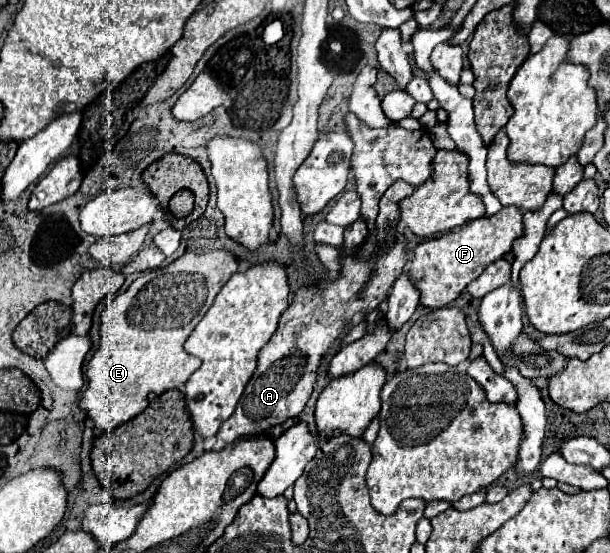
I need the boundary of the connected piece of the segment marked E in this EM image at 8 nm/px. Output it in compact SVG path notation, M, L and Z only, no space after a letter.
M230 251L204 255L186 253L168 267L146 271L102 315L102 341L88 361L88 389L80 407L94 419L96 429L112 431L148 407L148 395L180 389L200 367L200 359L184 351L184 341L210 309L222 285L238 271L240 259Z

